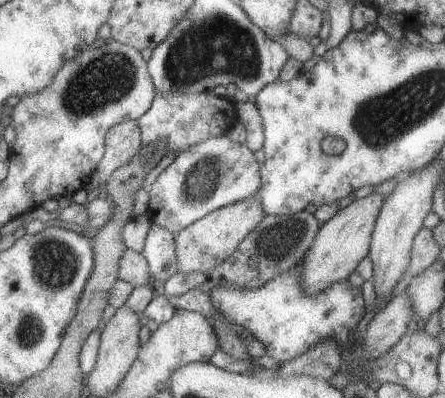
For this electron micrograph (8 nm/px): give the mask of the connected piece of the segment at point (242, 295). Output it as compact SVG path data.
M300 263L293 265L284 273L280 273L279 276L269 279L260 287L247 290L246 288L232 289L231 287L218 286L209 293L209 297L213 307L226 318L226 321L231 324L242 325L242 327L248 329L258 339L258 343L264 345L267 355L273 357L279 364L284 364L301 356L312 346L328 340L335 340L343 354L353 352L359 345L358 340L355 342L354 332L359 327L360 319L367 312L361 288L355 288L348 279L337 281L321 292L308 295L303 290Z

